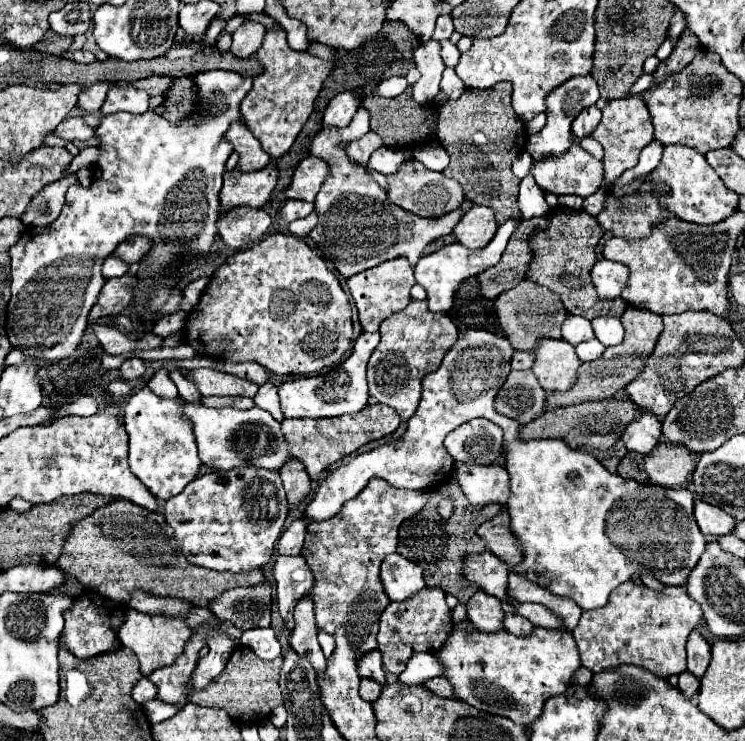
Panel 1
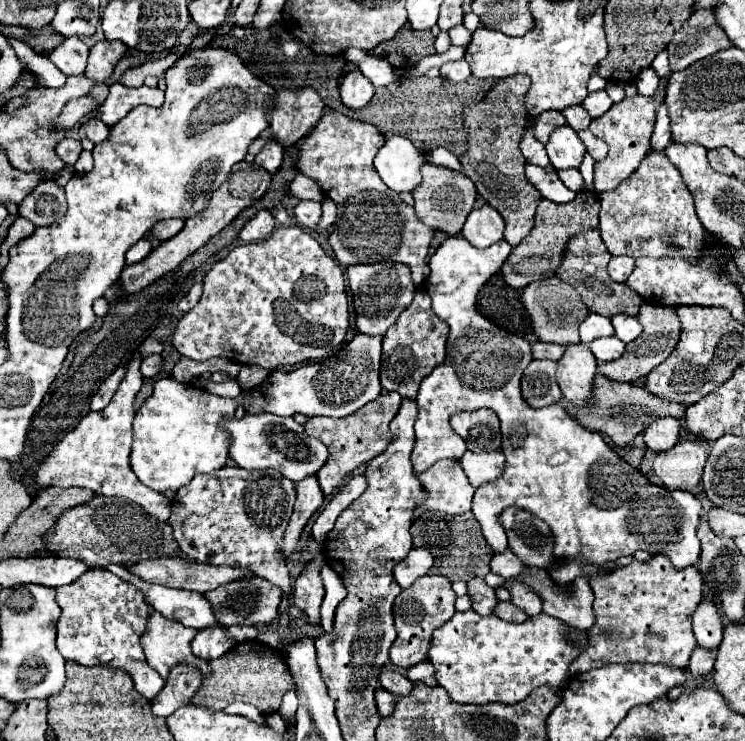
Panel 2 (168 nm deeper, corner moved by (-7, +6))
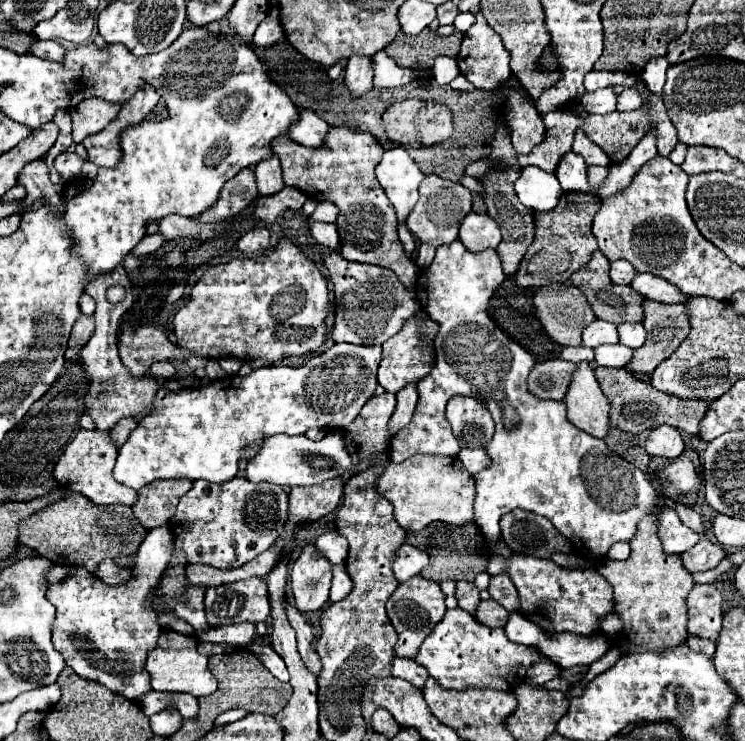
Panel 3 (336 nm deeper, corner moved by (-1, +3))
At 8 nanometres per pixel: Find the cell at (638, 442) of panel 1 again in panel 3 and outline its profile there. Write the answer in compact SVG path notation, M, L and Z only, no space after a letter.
M663 424L663 426L657 426L649 434L649 438L645 442L645 448L647 448L649 456L677 458L685 450L685 444L683 444L683 436L677 428Z

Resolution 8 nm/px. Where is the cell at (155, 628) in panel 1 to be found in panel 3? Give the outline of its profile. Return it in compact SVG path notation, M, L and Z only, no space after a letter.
M163 630L159 636L159 644L155 650L149 652L147 658L147 672L151 674L151 688L153 690L169 690L169 692L189 692L195 698L209 696L217 690L217 680L207 668L207 656L199 654L199 642L193 636L183 636L173 630Z

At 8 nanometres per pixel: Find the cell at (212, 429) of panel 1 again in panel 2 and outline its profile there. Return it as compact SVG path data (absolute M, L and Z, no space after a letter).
M245 413L241 419L221 419L219 427L229 433L229 457L243 469L277 469L287 479L301 481L307 475L315 475L329 457L327 447L319 439L307 435L293 417L279 417L271 413Z

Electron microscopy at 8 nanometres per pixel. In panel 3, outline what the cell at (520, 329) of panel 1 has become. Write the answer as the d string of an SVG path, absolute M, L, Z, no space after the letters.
M547 284L545 288L539 288L533 298L533 304L547 334L561 346L581 346L583 330L595 320L595 314L585 294L581 294L581 290L571 284Z

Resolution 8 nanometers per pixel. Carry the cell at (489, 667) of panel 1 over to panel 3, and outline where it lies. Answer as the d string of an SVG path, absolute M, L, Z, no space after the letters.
M455 608L447 610L445 618L433 628L433 632L423 640L415 662L425 666L429 676L437 678L443 688L465 690L465 688L493 688L493 690L515 690L523 680L529 666L533 666L543 656L529 646L515 644L507 640L503 628L489 628L479 624L469 612Z

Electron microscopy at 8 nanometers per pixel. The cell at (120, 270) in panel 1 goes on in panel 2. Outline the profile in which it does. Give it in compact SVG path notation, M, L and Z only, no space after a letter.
M141 239L139 243L135 243L135 245L127 251L127 255L125 255L125 263L127 263L127 265L139 263L139 261L145 259L149 253L151 253L151 243L149 243L147 239Z

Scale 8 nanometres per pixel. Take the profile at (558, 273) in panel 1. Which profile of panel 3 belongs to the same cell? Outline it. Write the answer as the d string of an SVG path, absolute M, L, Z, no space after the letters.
M597 250L593 258L589 260L587 266L583 266L579 272L571 276L573 286L577 286L593 306L593 312L597 318L613 322L613 324L623 324L623 322L643 322L643 300L641 294L637 294L631 286L617 286L609 278L609 260Z

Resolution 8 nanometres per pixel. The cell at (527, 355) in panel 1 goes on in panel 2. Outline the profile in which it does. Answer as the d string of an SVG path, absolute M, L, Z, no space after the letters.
M535 343L531 347L531 355L535 359L553 359L557 361L563 355L563 345L553 345L553 343Z

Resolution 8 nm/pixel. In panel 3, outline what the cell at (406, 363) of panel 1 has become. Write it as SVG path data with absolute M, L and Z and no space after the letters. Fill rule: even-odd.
M411 318L403 330L399 334L395 334L393 338L389 338L383 344L383 360L379 364L379 384L387 390L397 394L403 386L411 384L411 382L419 382L425 374L429 374L429 370L433 368L435 356L433 356L433 338L437 334L437 324L433 320L423 320L417 322L415 318ZM419 334L425 334L425 340L419 338Z

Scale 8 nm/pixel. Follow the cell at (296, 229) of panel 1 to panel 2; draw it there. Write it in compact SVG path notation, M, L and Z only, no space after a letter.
M325 197L321 205L323 205L323 219L319 219L319 227L315 227L315 231L325 231L335 221L335 211L337 211L335 203Z

